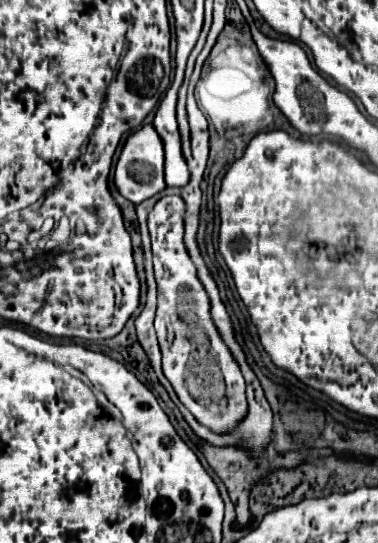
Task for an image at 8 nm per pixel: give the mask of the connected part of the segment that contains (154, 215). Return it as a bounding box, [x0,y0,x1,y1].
[148,196,244,432]

